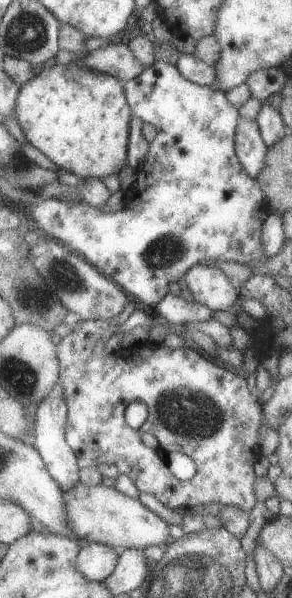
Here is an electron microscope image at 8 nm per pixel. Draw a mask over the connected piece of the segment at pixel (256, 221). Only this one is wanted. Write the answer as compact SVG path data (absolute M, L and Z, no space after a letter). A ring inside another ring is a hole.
M157 59L154 65L147 67L141 75L128 82L124 82L124 88L134 115L138 116L143 122L149 122L158 127L157 137L149 143L147 157L143 164L138 167L138 178L136 182L125 192L125 207L118 212L103 213L100 209L83 201L79 204L69 205L66 200L48 198L46 200L39 199L39 201L35 201L34 203L23 203L26 209L29 210L29 215L32 216L31 221L36 221L39 232L45 236L58 239L60 242L64 242L65 245L69 245L69 247L72 247L77 252L82 253L99 267L101 271L111 276L130 296L137 297L137 299L152 307L156 307L166 298L166 295L169 294L169 289L171 289L172 281L173 283L179 281L181 277L185 277L186 273L192 267L199 265L199 263L233 261L243 264L251 268L251 270L267 263L271 257L264 250L262 231L266 219L270 215L270 208L259 180L249 175L246 167L243 167L242 160L239 159L238 151L236 150L236 135L238 134L238 127L242 120L240 109L236 105L233 105L227 94L216 85L199 85L187 79L177 66L161 59Z

